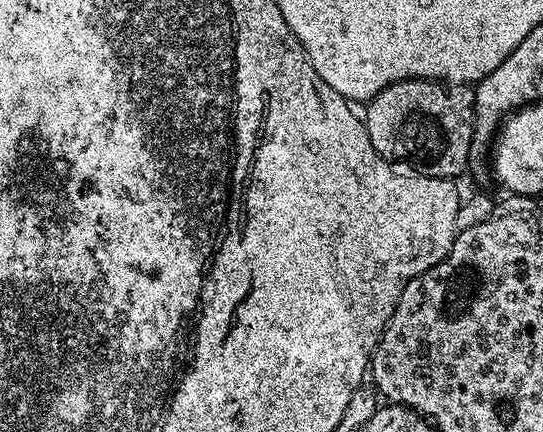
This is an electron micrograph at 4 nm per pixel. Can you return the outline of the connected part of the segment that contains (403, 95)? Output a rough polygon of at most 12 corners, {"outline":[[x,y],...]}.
{"outline":[[388,85],[364,129],[387,161],[454,179],[467,170],[474,87]]}

